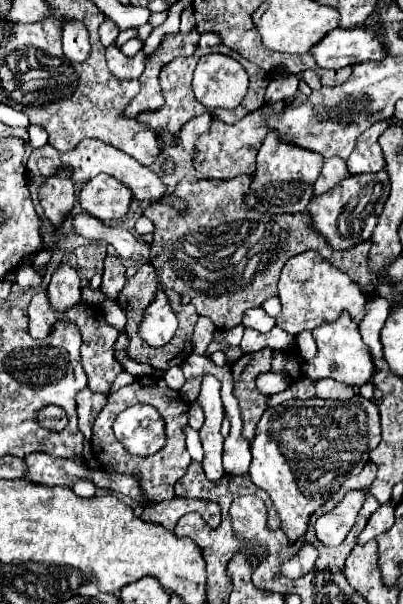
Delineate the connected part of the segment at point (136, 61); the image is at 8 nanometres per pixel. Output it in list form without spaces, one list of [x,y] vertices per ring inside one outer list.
[[[115,45],[107,47],[109,71],[119,79],[137,79],[145,69],[145,58],[142,50],[134,57],[125,57]]]

